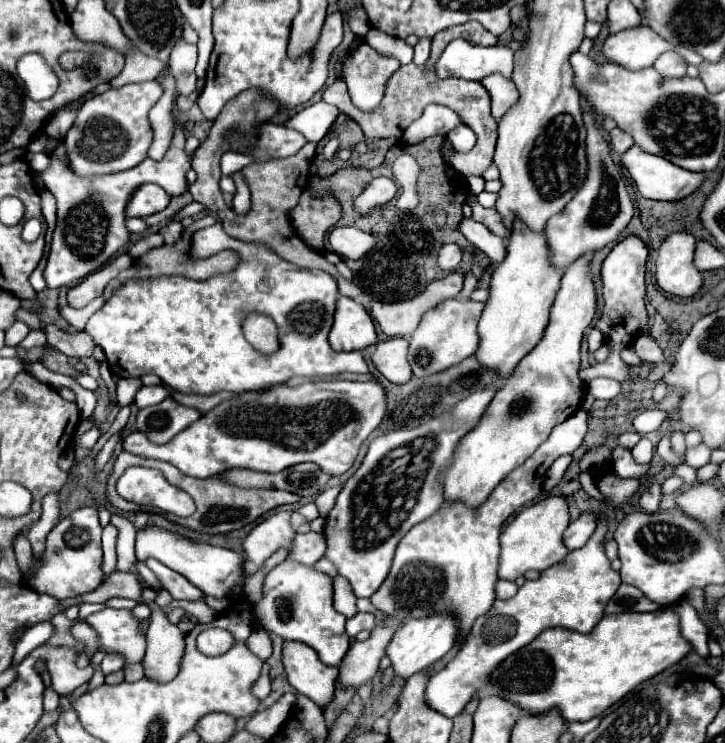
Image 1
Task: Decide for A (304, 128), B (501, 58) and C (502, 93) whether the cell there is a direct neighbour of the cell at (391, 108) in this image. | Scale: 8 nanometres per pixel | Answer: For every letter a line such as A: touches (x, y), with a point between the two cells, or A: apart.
A: touches (332, 105)
B: touches (457, 76)
C: touches (490, 101)

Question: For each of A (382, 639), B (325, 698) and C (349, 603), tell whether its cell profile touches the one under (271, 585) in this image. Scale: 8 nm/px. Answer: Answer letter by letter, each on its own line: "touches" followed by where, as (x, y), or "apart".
A: touches (344, 657)
B: touches (314, 650)
C: touches (332, 601)

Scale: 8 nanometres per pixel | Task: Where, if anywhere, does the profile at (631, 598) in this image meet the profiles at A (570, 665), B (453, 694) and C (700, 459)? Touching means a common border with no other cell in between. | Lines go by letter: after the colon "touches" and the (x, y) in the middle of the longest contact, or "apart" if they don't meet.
A: touches (633, 611)
B: touches (611, 598)
C: apart

